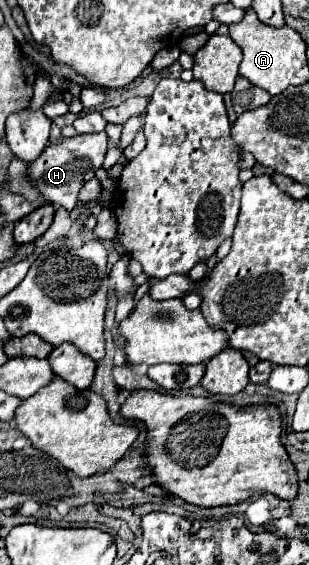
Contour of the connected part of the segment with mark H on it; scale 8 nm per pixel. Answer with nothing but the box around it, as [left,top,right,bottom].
[27,135,107,209]

